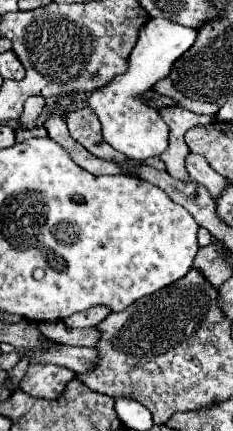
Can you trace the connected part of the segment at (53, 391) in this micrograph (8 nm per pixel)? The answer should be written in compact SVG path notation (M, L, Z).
M29 365L21 389L35 399L55 399L75 377L73 371L57 365Z

